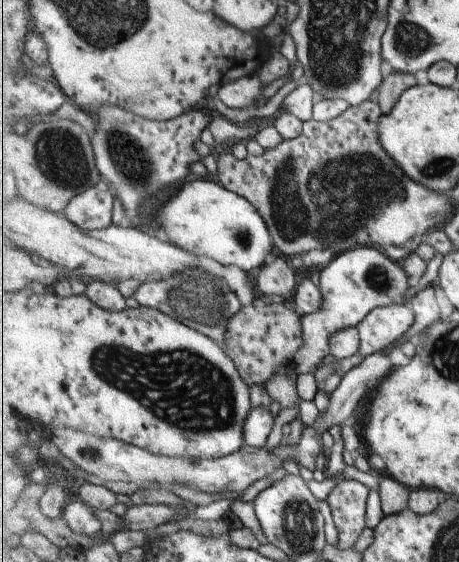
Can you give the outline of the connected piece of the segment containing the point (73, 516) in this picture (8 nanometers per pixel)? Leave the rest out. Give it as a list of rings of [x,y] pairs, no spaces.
[[[72,499],[68,502],[64,518],[72,531],[85,536],[99,535],[100,529],[102,529],[102,521],[96,517],[96,511],[82,499]]]

